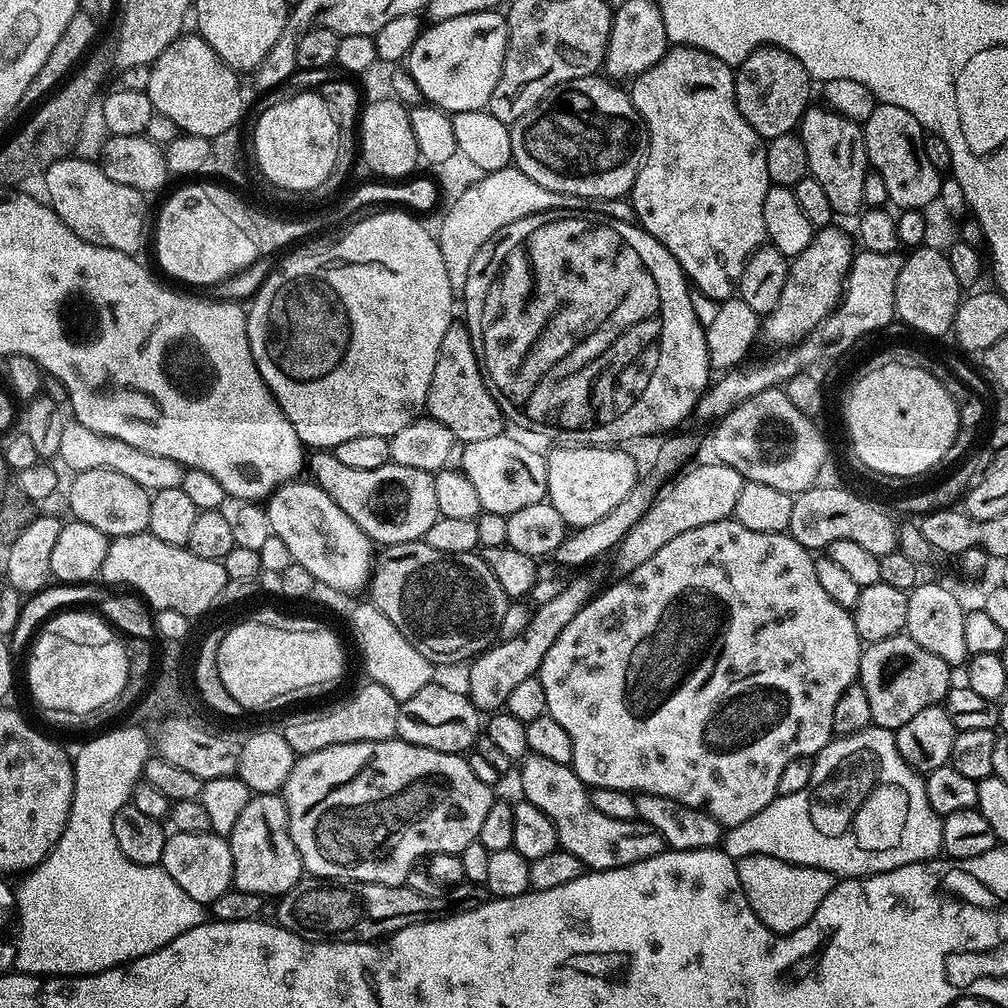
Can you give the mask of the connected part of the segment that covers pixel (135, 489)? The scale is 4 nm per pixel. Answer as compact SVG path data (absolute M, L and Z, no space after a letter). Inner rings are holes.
M105 468L75 473L74 479L76 485L72 488L68 502L75 519L86 522L86 526L94 526L94 530L102 530L109 538L148 531L152 498L147 487L138 486L134 478L118 474L118 470Z

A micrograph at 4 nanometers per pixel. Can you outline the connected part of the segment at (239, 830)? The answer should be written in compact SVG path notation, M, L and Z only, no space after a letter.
M255 795L243 812L243 817L234 826L230 843L234 858L233 879L237 888L271 898L283 892L291 893L301 883L300 875L305 875L306 869L299 848L288 828L288 806L283 795Z

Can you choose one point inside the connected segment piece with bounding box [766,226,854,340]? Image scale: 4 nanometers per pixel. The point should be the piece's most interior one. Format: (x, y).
(814, 285)

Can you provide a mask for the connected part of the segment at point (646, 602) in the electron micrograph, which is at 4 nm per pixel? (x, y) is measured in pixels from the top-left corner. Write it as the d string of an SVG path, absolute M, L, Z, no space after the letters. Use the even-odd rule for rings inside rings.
M735 518L710 522L706 526L694 526L694 530L686 530L682 534L678 534L678 538L670 538L670 542L666 542L666 546L662 546L662 550L658 550L650 558L646 558L646 562L635 565L631 570L633 572L625 580L620 580L617 584L610 585L609 588L607 585L603 591L593 596L585 608L578 610L578 614L574 614L574 618L570 618L570 626L566 626L566 630L562 630L562 634L558 634L554 646L550 646L538 673L538 679L542 682L542 690L546 690L547 715L553 716L558 722L558 726L562 726L562 730L566 730L566 734L570 734L570 742L574 746L570 767L576 772L579 780L592 788L609 788L610 790L622 790L629 794L670 798L691 808L703 808L705 812L709 812L715 820L725 826L746 822L746 818L754 818L754 814L758 814L758 810L762 810L770 801L776 799L778 780L782 778L782 770L788 763L794 762L794 758L815 757L826 747L829 740L833 739L834 705L838 702L838 698L842 698L842 694L851 684L857 683L860 675L862 641L852 621L852 613L849 609L838 606L838 602L834 602L834 598L830 598L830 594L826 594L826 589L818 582L818 570L813 553L805 548L797 537L795 540L788 532L758 534L758 530L746 530L746 526L739 524Z

